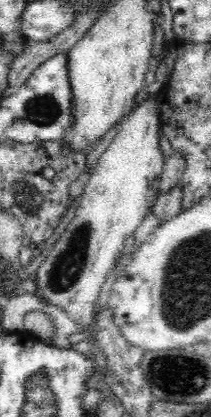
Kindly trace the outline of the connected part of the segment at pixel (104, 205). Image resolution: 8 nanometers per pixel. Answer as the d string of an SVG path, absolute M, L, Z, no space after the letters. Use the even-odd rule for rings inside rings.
M161 93L154 96L148 95L147 99L145 99L138 106L134 107L131 113L122 120L120 130L118 130L116 136L113 138L113 141L97 160L97 166L91 173L92 177L90 177L90 181L88 181L88 184L84 187L84 192L82 195L78 197L78 207L75 212L75 217L70 221L65 231L61 234L54 245L52 245L53 248L48 252L46 259L44 259L44 261L42 261L38 267L36 276L34 277L37 281L37 297L46 302L46 305L57 305L60 307L60 309L66 311L67 317L70 317L70 319L78 323L78 325L82 325L83 333L86 335L86 337L88 337L90 334L88 327L90 327L90 323L93 320L93 311L98 300L98 293L104 284L106 277L108 276L108 272L111 269L114 269L114 262L119 255L122 255L121 251L124 247L124 241L126 241L128 237L132 236L132 233L134 233L134 231L140 226L140 223L143 221L143 219L149 213L151 213L150 211L152 211L152 205L155 202L156 197L158 197L159 185L165 160L165 157L162 155L162 152L159 148L160 136L158 136L158 131L161 129L159 117L160 97Z

